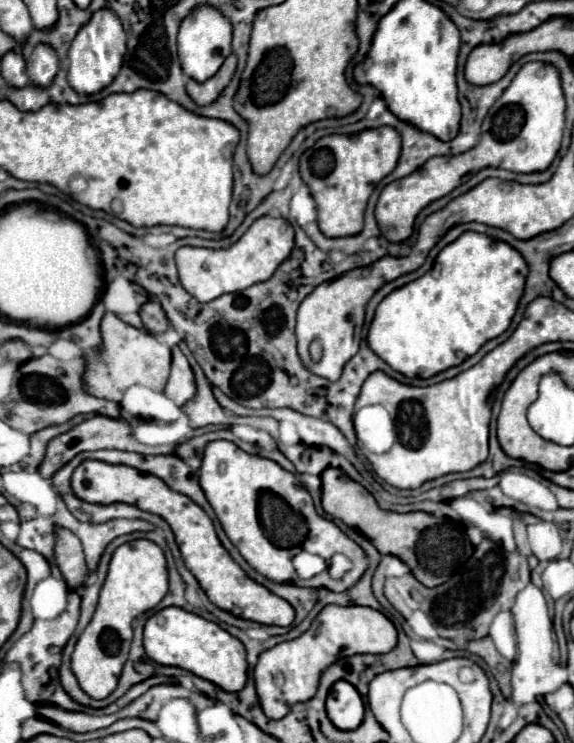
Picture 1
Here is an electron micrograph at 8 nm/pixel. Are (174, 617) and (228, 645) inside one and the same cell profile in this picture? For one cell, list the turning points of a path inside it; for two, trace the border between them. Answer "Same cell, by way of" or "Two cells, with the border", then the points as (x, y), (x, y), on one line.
Same cell, by way of (209, 660), (222, 651)

